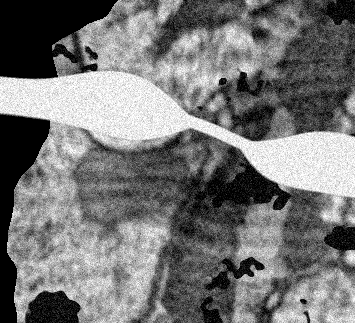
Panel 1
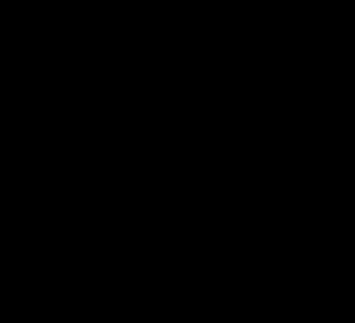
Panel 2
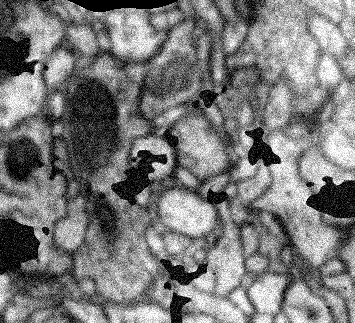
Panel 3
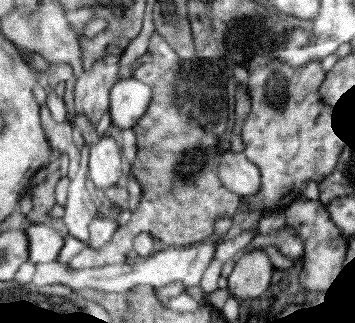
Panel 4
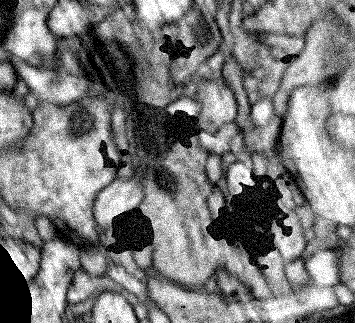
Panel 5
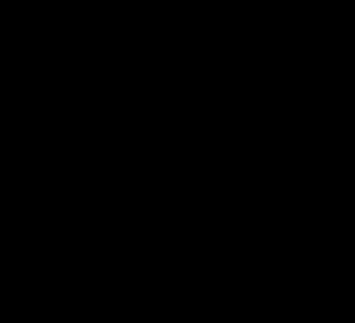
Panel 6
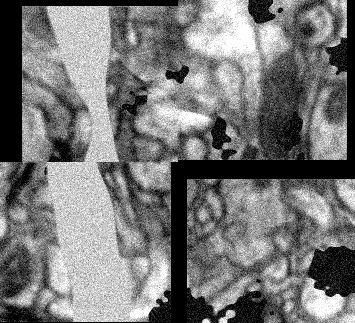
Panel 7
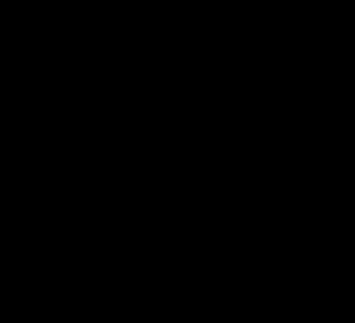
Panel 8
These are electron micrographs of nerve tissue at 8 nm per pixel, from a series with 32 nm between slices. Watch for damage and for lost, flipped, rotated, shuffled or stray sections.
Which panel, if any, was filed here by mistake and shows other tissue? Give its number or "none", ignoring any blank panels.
1

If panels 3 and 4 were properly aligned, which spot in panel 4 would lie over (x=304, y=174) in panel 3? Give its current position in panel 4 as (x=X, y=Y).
(x=3, y=126)

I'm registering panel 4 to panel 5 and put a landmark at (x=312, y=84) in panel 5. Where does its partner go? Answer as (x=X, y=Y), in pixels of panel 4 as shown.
(x=50, y=60)

